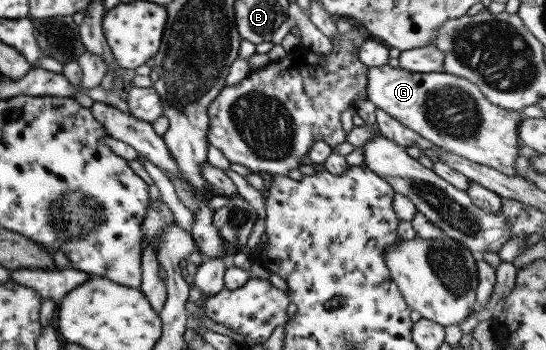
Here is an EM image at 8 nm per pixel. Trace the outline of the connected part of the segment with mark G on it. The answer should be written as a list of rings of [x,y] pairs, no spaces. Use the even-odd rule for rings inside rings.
[[[385,64],[367,70],[366,96],[377,108],[440,148],[505,175],[517,175],[515,166],[521,147],[518,127],[524,116],[519,111],[511,112],[493,105],[469,79],[443,71],[405,71]]]

